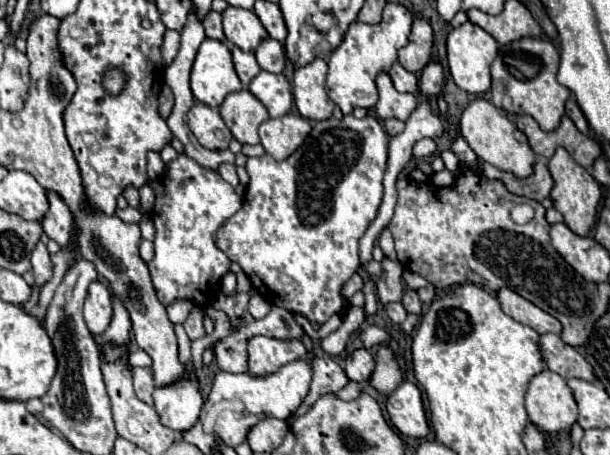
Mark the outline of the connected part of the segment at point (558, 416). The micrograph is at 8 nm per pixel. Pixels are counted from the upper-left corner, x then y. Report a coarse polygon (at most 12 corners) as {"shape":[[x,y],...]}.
{"shape":[[548,369],[530,379],[528,419],[548,433],[578,415],[566,379]]}

